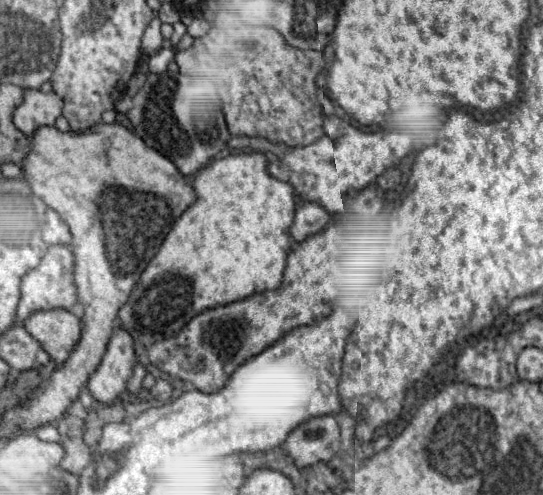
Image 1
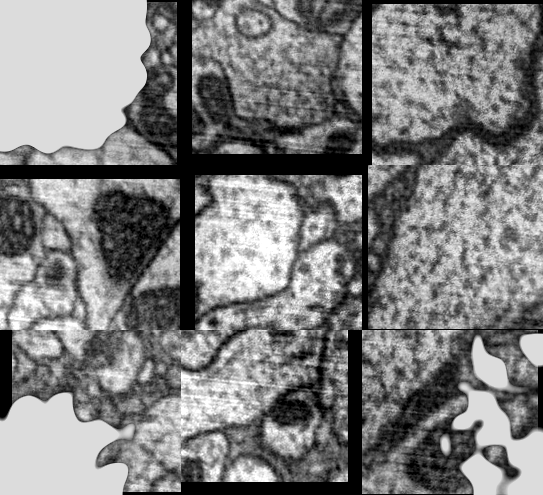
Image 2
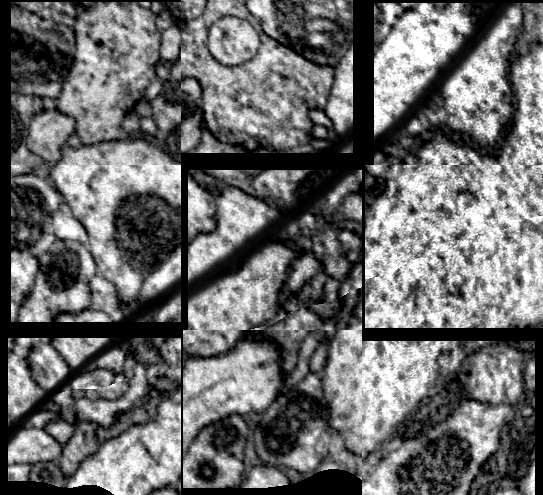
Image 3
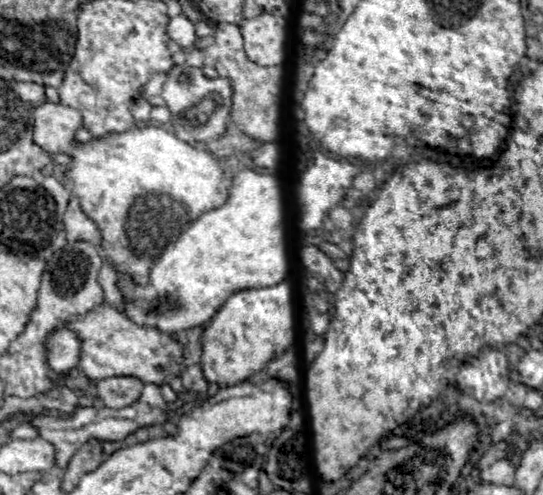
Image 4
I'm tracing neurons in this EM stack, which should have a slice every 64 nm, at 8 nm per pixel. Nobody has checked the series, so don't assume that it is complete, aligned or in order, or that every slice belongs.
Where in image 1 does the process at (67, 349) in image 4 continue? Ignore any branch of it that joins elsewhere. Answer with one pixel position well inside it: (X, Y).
(18, 348)

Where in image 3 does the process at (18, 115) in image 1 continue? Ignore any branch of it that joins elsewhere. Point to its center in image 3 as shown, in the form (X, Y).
(49, 132)

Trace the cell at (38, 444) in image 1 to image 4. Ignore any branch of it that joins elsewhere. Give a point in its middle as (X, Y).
(16, 457)

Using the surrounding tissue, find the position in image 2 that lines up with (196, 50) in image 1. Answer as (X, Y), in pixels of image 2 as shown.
(205, 29)

